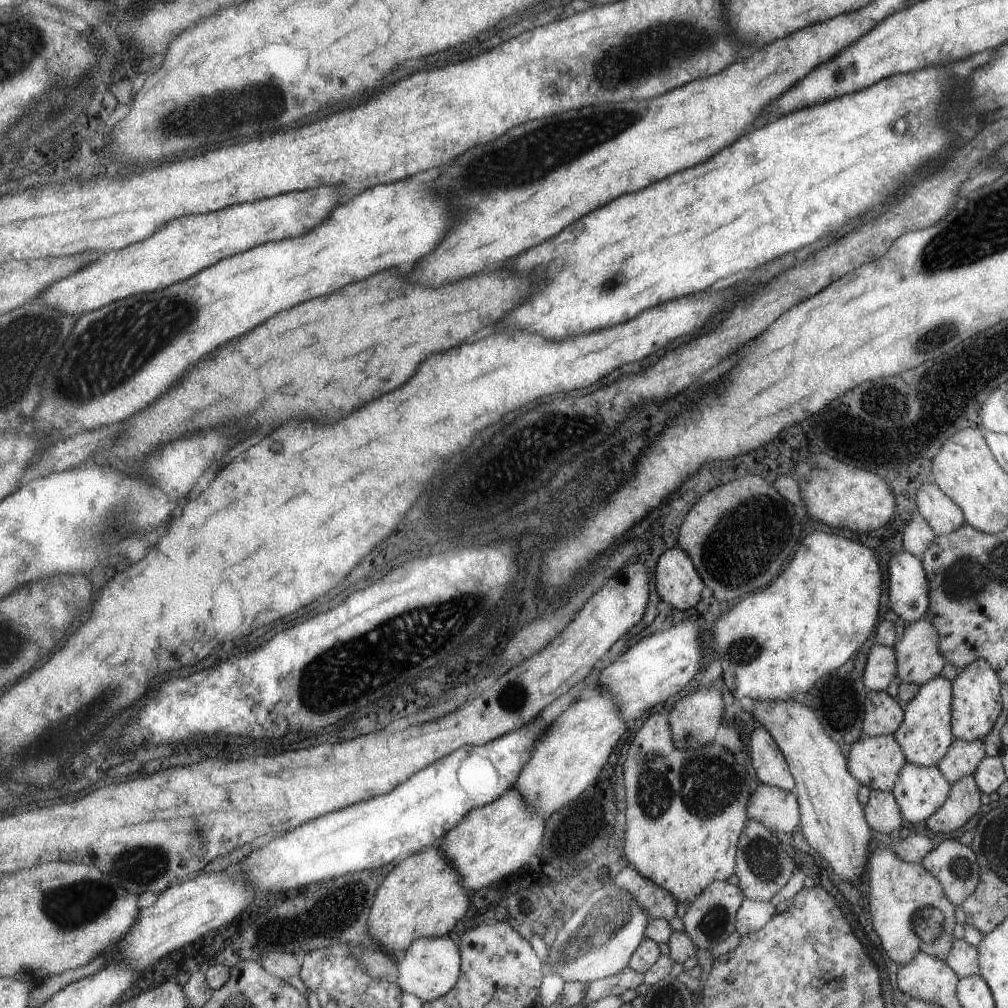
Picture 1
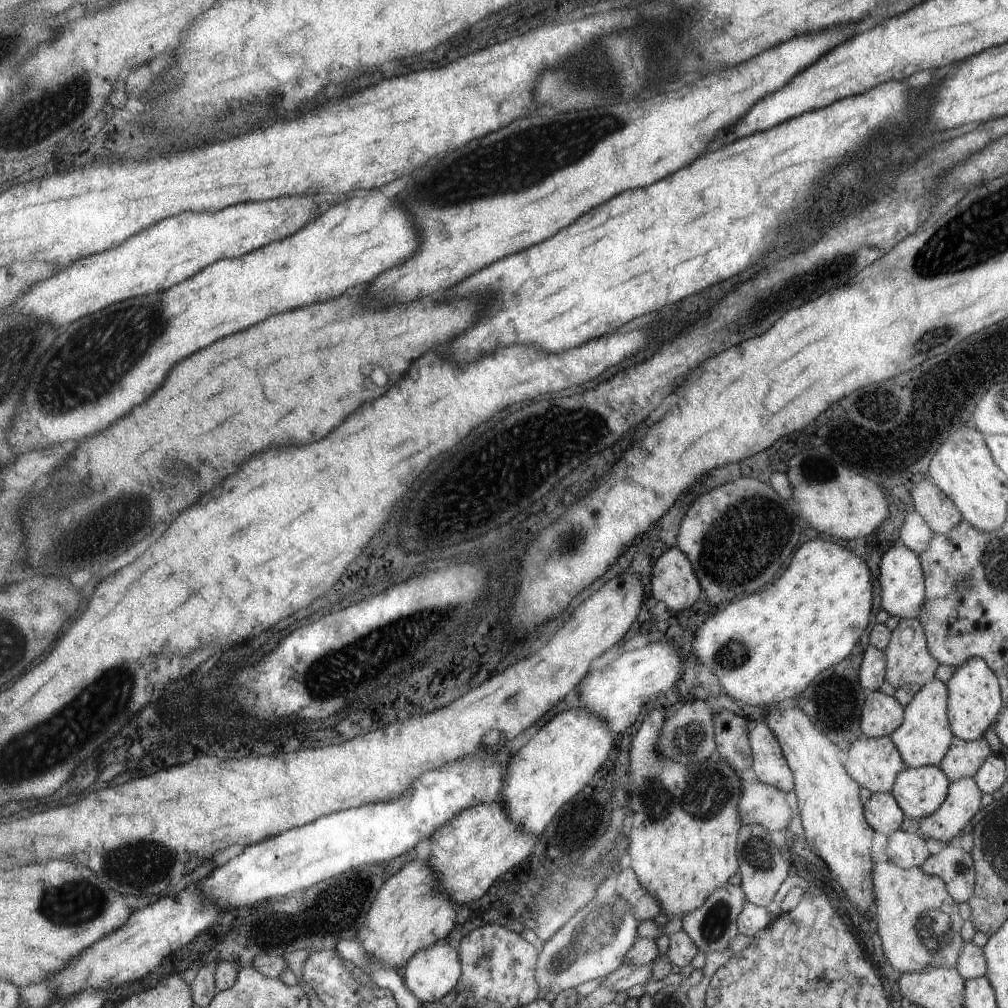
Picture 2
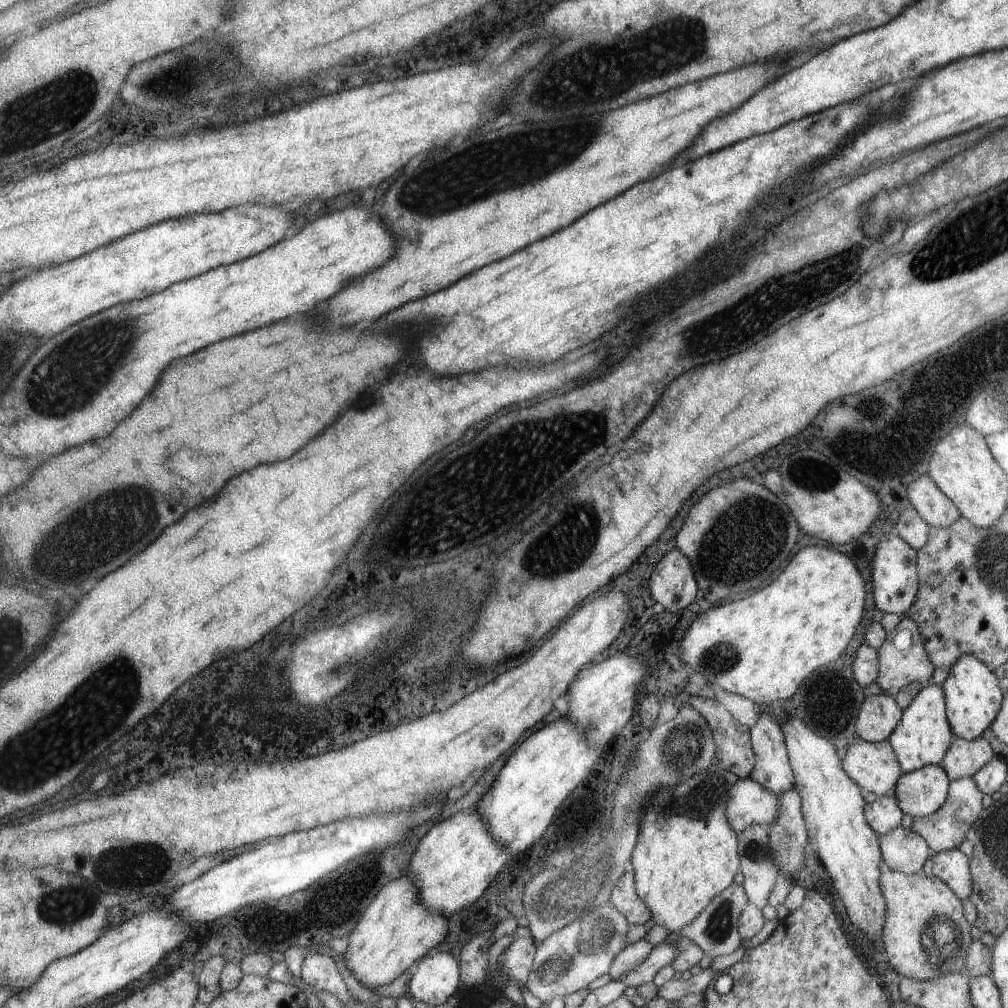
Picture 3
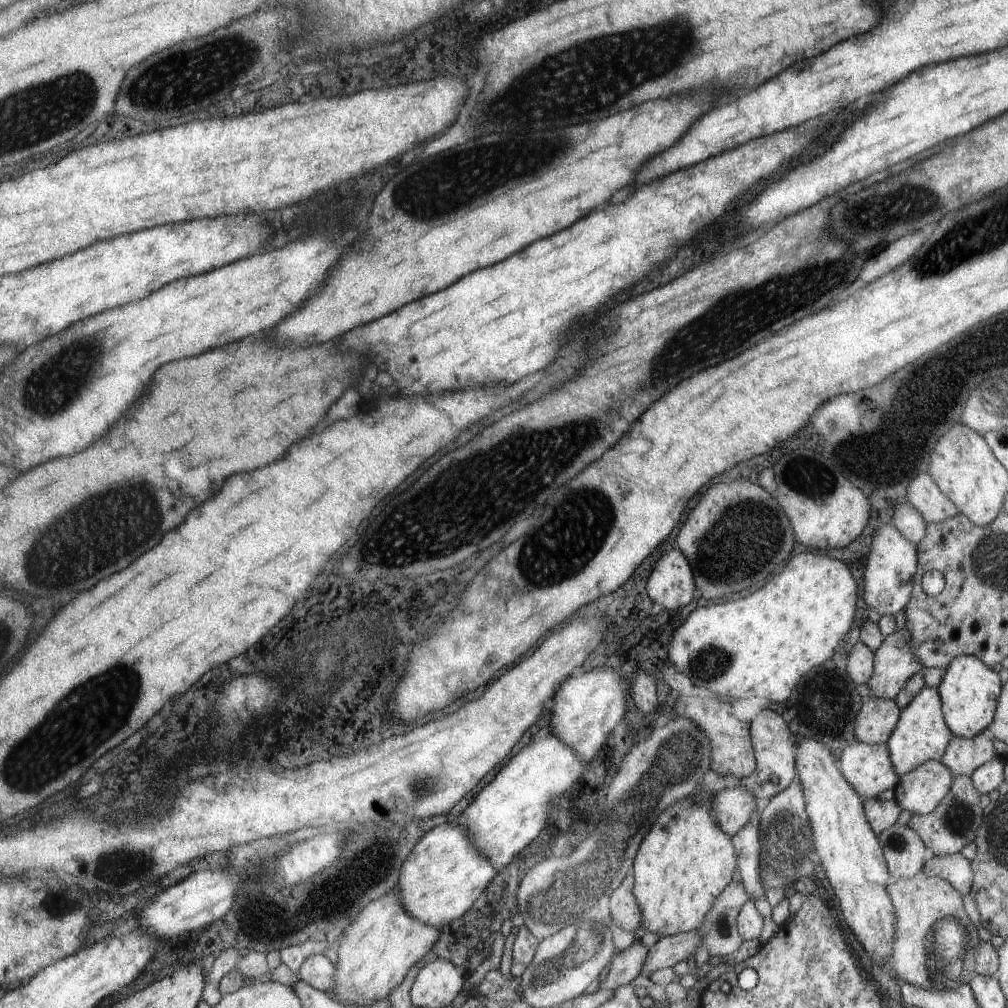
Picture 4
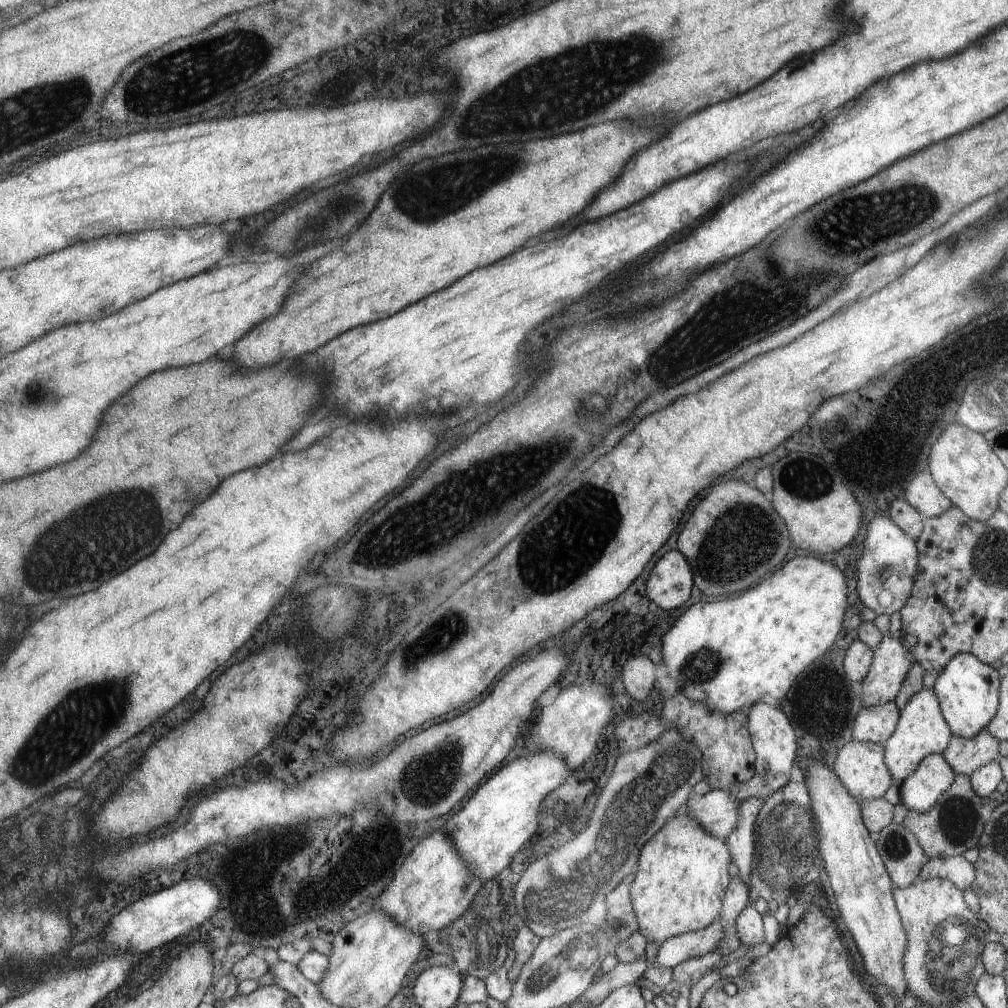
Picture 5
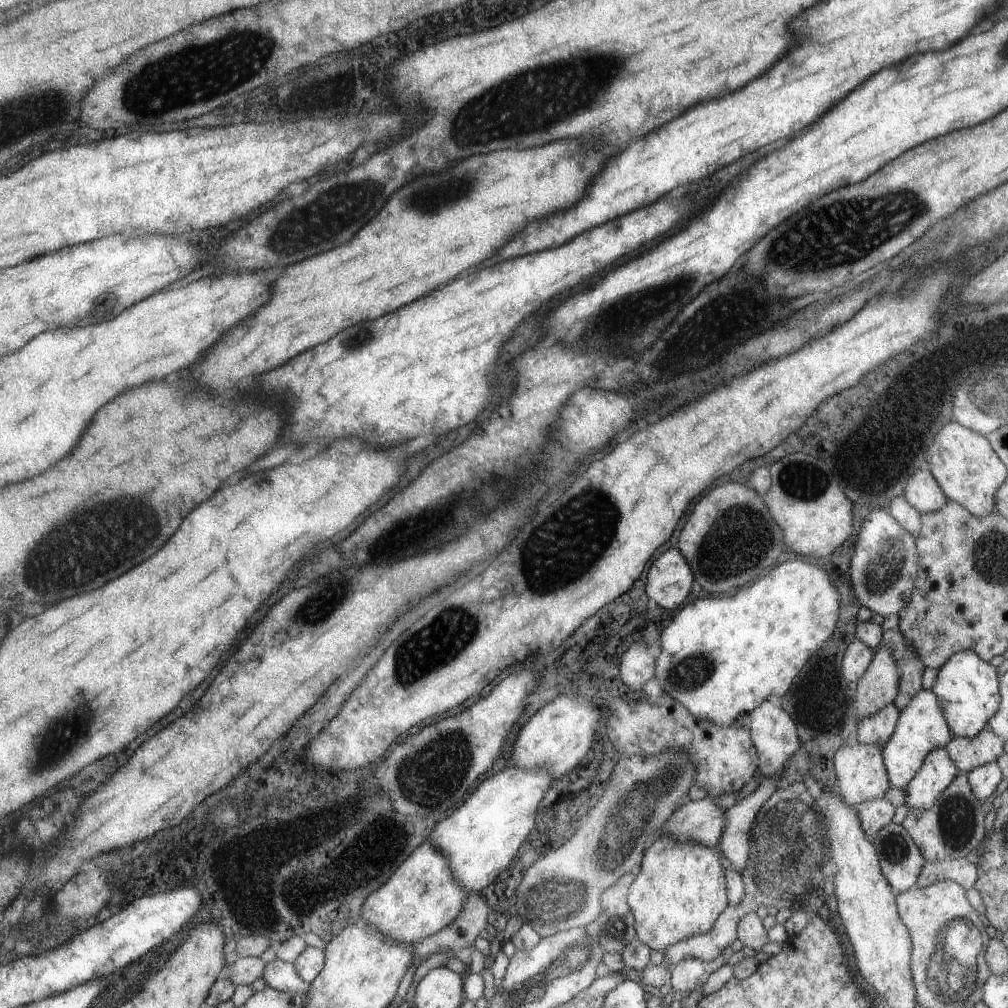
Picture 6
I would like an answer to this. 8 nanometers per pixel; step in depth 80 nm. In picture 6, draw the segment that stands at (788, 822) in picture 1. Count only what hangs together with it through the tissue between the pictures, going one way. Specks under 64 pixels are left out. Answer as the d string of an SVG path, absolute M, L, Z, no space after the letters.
M707 794L700 801L685 802L665 823L659 835L669 834L677 841L693 841L706 847L717 847L728 824L727 811Z

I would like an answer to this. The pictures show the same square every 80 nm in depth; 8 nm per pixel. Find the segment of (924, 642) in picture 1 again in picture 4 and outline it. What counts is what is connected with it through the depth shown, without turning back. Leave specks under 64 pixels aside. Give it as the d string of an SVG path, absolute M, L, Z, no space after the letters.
M904 626L895 629L876 648L872 676L866 682L870 697L893 699L912 674L924 672L925 668L913 654L910 644L897 645L897 640L905 639L907 634Z

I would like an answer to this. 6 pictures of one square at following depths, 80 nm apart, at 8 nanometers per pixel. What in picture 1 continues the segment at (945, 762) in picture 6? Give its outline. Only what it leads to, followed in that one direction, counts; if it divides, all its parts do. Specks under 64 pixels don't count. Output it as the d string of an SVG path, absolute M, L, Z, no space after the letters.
M905 764L890 790L904 821L922 823L948 798L951 784L937 765Z

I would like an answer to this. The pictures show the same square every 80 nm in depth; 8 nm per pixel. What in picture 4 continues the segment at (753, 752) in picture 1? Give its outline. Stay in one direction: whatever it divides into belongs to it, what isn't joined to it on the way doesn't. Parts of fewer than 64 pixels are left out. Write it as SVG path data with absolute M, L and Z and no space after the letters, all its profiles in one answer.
M771 709L759 710L750 720L749 730L752 734L753 750L756 750L757 766L748 777L739 779L739 784L735 784L735 786L745 787L757 799L767 801L787 788L787 784L791 782L791 776L793 776L793 770L796 767L793 766L793 756L796 756L795 742L791 740L783 718Z

